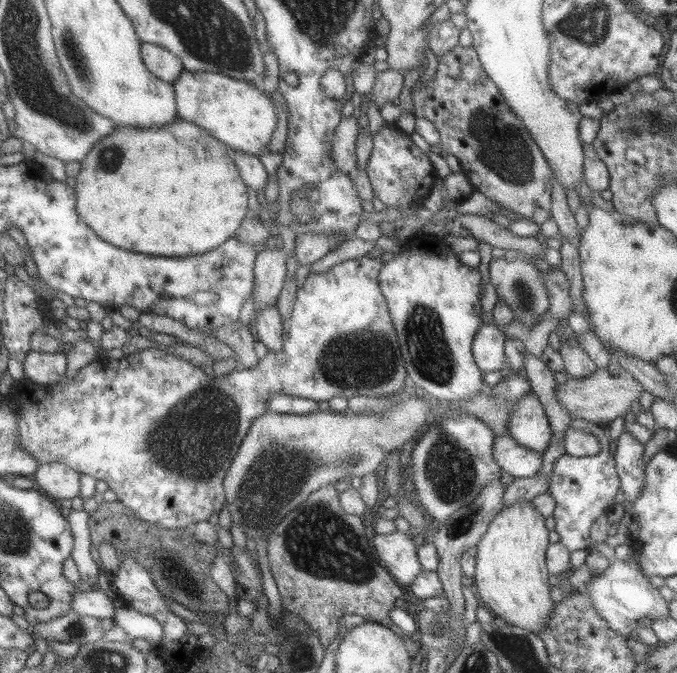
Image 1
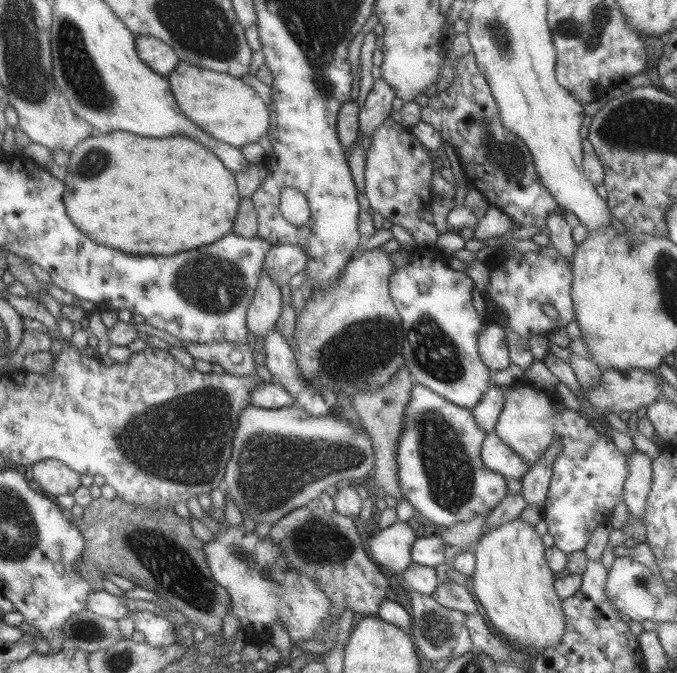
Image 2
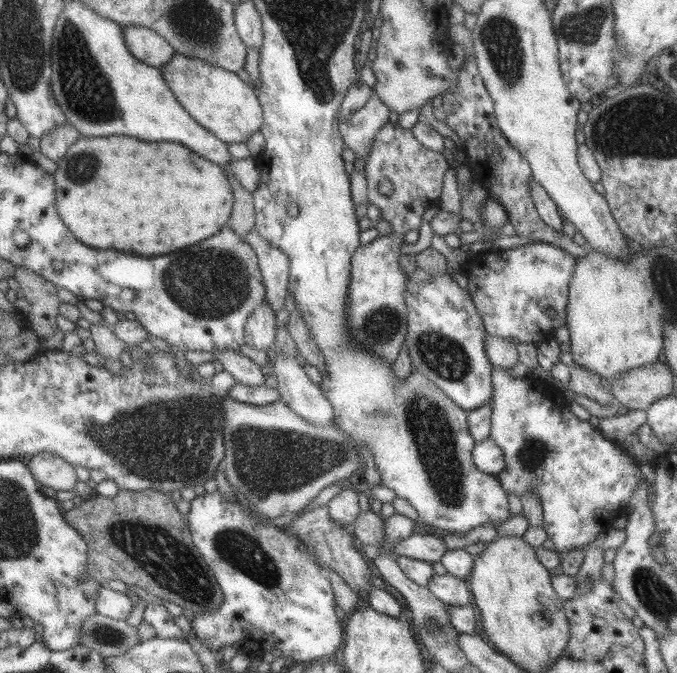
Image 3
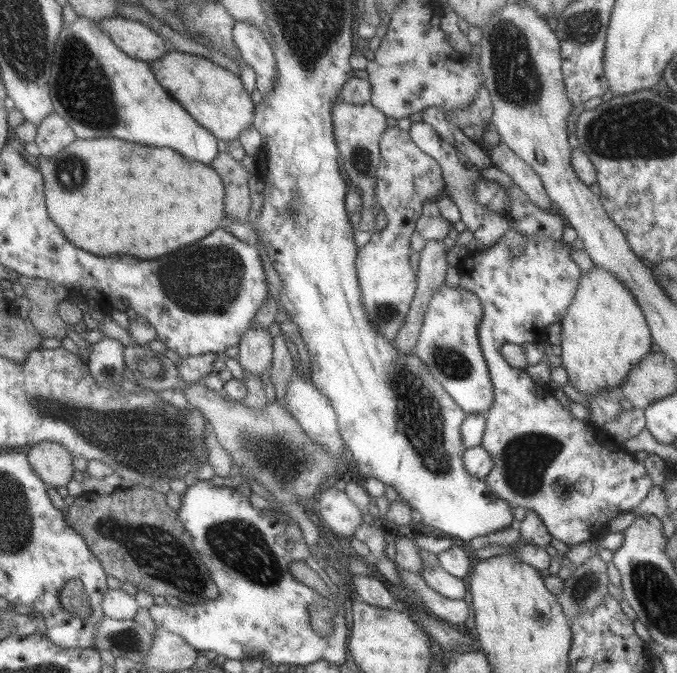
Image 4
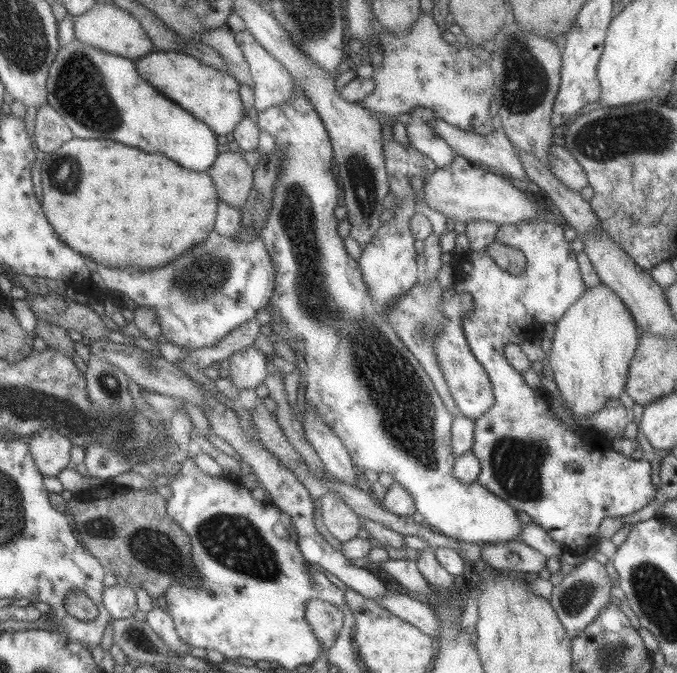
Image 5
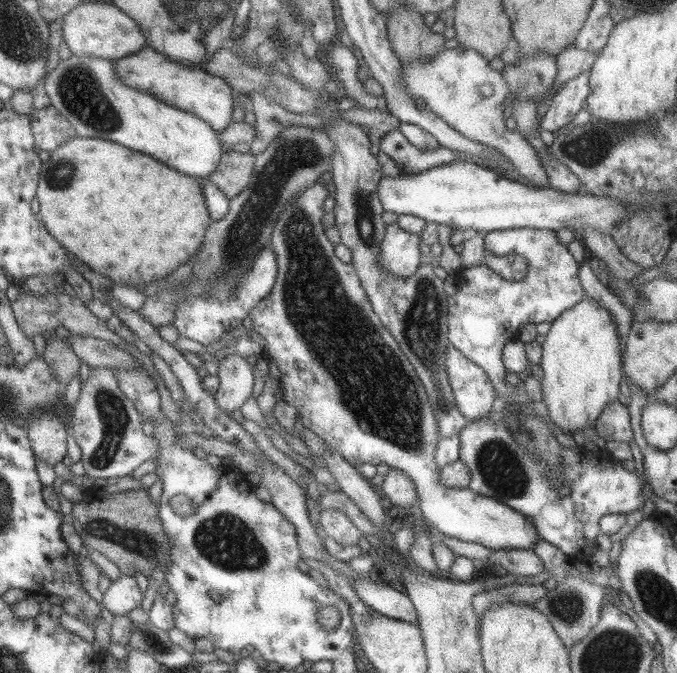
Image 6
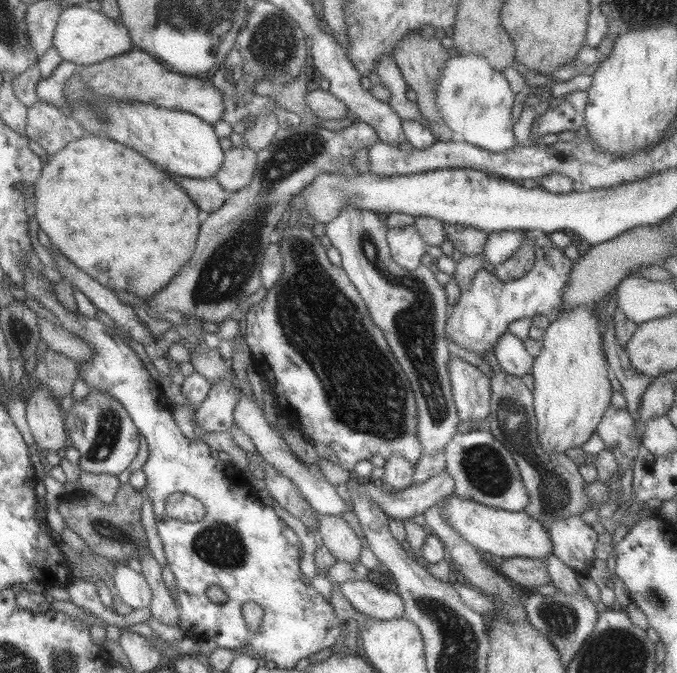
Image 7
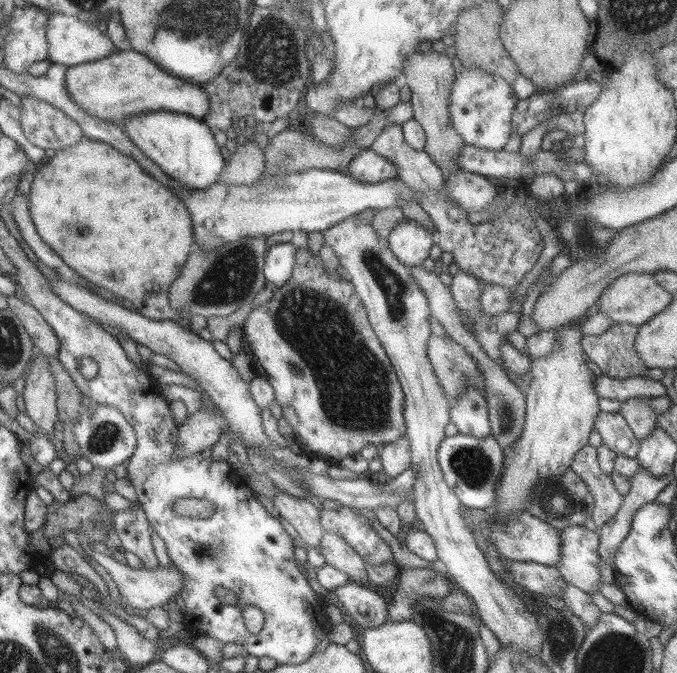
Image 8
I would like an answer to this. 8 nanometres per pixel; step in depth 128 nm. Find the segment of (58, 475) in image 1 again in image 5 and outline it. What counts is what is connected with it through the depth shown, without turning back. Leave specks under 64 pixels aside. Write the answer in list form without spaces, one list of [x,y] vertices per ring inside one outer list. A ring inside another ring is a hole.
[[[45,427],[26,439],[32,460],[42,475],[57,476],[69,465],[71,441],[54,428]]]

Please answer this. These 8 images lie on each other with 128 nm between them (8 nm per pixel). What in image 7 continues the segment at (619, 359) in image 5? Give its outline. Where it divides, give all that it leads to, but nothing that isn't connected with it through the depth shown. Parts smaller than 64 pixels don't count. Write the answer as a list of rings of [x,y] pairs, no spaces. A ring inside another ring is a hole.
[[[581,305],[550,319],[539,354],[532,363],[534,434],[546,454],[564,454],[593,434],[609,406],[611,386],[592,308]]]

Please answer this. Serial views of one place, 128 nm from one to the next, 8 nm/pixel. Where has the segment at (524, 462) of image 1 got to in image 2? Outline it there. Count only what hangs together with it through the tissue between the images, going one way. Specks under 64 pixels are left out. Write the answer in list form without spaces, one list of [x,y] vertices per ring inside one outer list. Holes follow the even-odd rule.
[[[494,430],[486,433],[481,441],[480,459],[489,470],[504,478],[512,477],[519,480],[522,474],[529,470],[513,450],[499,440]]]

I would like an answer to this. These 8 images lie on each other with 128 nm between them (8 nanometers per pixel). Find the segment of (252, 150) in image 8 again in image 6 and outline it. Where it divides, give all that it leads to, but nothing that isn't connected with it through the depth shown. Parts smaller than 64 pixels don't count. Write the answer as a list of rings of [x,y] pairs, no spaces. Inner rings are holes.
[[[225,147],[215,170],[206,178],[231,200],[244,190],[254,169],[254,154]]]

